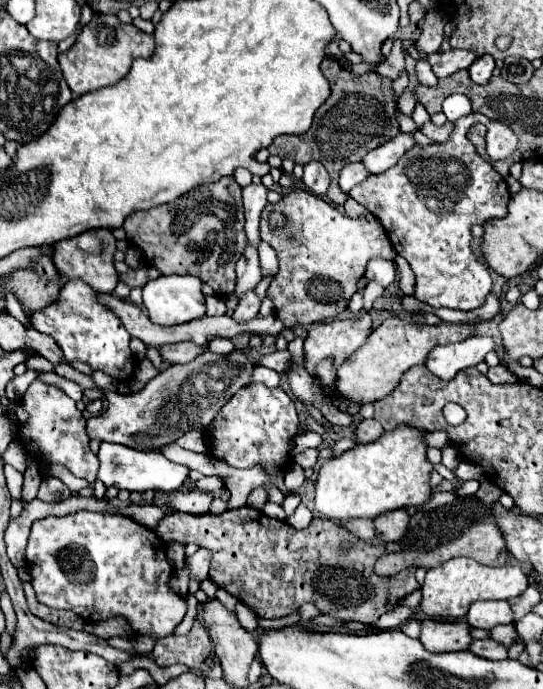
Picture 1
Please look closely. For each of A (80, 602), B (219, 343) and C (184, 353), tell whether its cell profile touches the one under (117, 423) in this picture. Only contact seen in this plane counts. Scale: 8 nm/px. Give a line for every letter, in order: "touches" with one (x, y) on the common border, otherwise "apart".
A: apart
B: touches (220, 354)
C: touches (190, 361)

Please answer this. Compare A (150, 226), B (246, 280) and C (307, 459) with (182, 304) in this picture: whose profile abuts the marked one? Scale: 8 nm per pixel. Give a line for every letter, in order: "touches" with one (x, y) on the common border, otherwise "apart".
A: touches (184, 274)
B: apart
C: apart

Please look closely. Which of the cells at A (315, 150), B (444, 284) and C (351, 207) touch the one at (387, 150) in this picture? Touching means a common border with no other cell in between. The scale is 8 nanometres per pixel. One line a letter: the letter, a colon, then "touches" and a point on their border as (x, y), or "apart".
A: touches (379, 146)
B: touches (386, 169)
C: apart

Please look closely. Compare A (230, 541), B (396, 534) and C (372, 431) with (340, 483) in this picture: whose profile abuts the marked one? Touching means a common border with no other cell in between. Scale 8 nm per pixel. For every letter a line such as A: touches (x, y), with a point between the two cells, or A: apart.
A: touches (329, 518)
B: touches (389, 512)
C: touches (372, 440)

